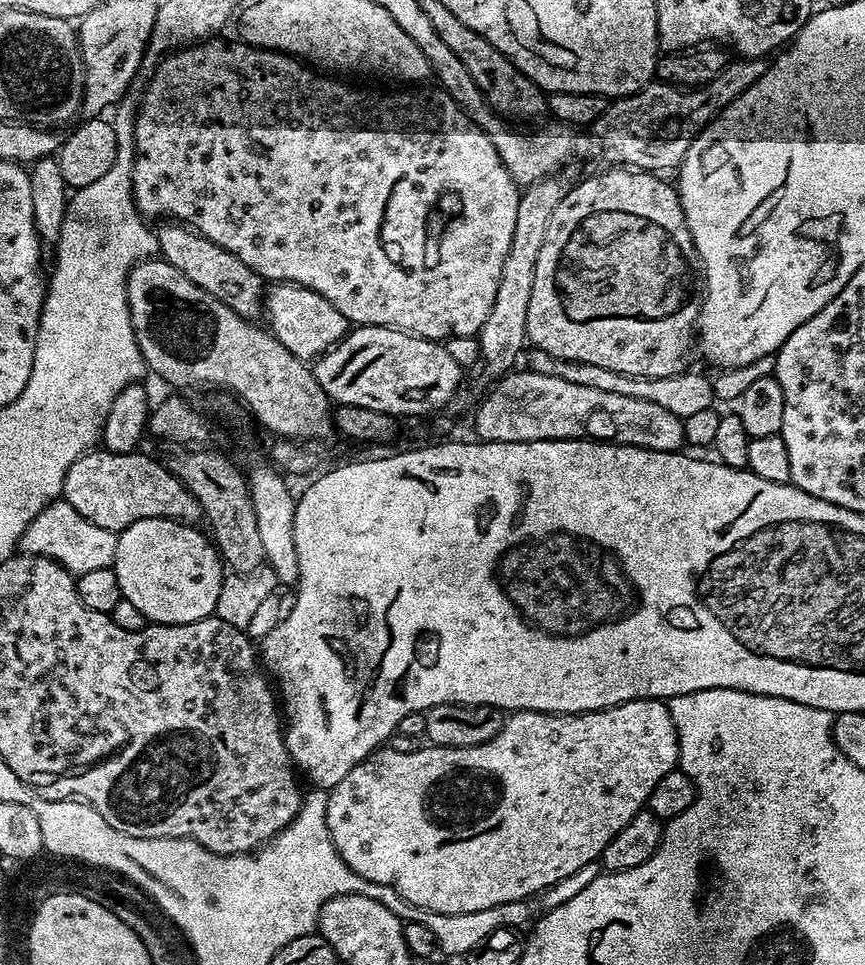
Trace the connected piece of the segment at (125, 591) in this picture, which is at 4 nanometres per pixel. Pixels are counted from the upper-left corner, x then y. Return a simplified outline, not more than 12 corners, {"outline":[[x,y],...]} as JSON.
{"outline":[[179,520],[119,533],[121,597],[153,624],[215,613],[226,565]]}

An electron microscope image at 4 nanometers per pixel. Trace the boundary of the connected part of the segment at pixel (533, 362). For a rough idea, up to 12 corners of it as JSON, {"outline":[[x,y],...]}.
{"outline":[[529,347],[533,372],[666,406],[681,420],[713,407],[712,376],[666,378],[559,360]]}

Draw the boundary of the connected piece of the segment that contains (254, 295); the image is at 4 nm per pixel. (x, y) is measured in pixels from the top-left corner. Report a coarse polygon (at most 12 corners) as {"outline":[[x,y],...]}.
{"outline":[[180,222],[156,232],[160,256],[243,320],[261,319],[266,284]]}

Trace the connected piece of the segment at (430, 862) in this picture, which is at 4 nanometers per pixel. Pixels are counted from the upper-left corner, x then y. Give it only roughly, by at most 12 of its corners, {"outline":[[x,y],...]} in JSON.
{"outline":[[664,700],[387,746],[328,792],[362,878],[535,897],[645,811]]}

